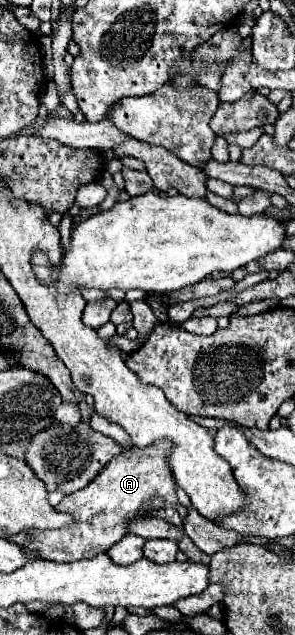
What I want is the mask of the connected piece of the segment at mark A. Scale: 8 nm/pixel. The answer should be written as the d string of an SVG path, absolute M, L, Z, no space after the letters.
M170 439L156 441L144 449L124 449L118 457L106 463L106 467L84 489L64 497L58 505L58 511L74 515L74 527L66 527L66 531L28 531L32 539L24 545L26 551L38 551L48 561L92 559L118 543L126 535L128 519L136 517L160 517L178 529L184 529L176 511L178 485L168 465L172 449L174 443Z

